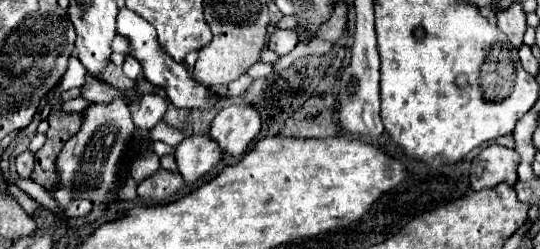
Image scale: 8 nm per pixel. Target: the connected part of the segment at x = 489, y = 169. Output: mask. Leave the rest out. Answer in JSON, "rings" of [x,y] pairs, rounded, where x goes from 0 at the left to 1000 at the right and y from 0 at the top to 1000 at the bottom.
{"rings":[[[926,578],[896,586],[870,667],[870,739],[878,763],[911,755],[926,731],[956,739],[956,675],[963,659],[963,618],[956,602],[933,594]]]}

